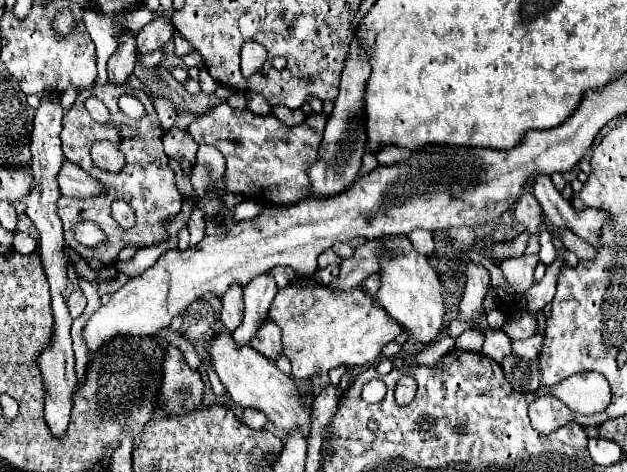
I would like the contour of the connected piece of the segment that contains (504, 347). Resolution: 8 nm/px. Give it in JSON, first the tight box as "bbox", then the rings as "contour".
{"bbox":[474,318,512,362],"contour":[[[482,318],[478,324],[474,324],[476,328],[482,328],[484,332],[486,332],[486,340],[484,340],[484,348],[482,348],[482,352],[486,354],[486,356],[490,356],[492,360],[496,360],[496,362],[502,362],[504,358],[508,358],[510,354],[512,354],[512,342],[510,342],[510,338],[502,332],[502,330],[496,330],[496,332],[492,332],[492,330],[488,330],[488,326],[486,326],[486,318]]]}

